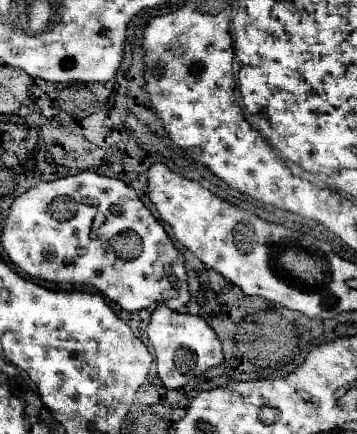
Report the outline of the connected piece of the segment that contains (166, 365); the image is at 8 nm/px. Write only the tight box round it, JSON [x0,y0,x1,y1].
[147,305,223,389]

